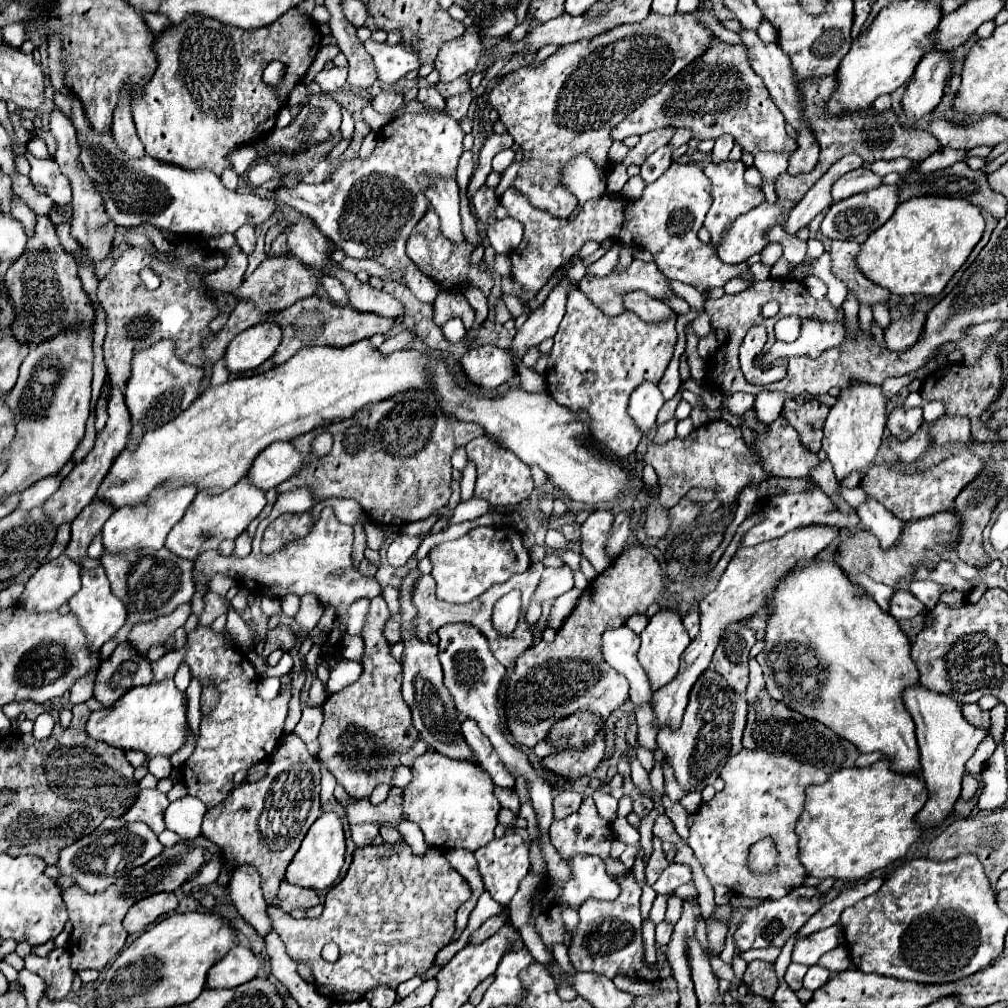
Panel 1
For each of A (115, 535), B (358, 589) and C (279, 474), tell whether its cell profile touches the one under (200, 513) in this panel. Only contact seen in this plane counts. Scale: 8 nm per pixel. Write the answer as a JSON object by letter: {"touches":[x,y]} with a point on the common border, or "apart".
{"A":{"touches":[180,519]},"B":{"touches":[204,551]},"C":{"touches":[254,485]}}

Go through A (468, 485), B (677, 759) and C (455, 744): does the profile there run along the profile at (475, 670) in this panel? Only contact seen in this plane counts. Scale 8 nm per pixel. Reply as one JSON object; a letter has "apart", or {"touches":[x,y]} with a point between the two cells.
{"A":"apart","B":"apart","C":{"touches":[443,680]}}

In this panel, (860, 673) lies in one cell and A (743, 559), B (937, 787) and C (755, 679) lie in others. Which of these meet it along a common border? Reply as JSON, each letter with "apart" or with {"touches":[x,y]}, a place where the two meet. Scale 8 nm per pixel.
{"A":{"touches":[784,575]},"B":{"touches":[913,723]},"C":{"touches":[761,671]}}

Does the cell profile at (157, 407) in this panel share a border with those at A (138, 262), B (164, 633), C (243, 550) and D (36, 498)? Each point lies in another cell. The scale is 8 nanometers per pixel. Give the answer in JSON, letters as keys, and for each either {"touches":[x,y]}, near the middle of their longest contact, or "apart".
{"A":{"touches":[152,345]},"B":"apart","C":"apart","D":"apart"}

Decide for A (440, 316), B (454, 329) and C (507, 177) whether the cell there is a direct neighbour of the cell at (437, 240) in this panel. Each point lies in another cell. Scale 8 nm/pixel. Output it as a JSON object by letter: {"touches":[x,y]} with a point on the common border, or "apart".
{"A":{"touches":[452,292]},"B":"apart","C":"apart"}

